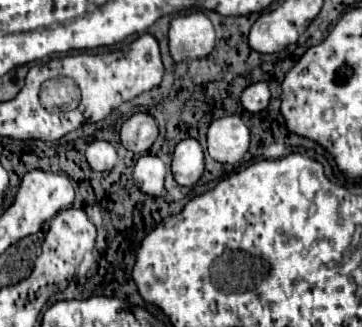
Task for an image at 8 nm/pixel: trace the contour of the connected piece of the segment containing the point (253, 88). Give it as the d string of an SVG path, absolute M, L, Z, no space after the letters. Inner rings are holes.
M255 82L251 86L247 86L241 94L241 104L247 112L261 112L267 108L269 104L269 88L265 82Z

